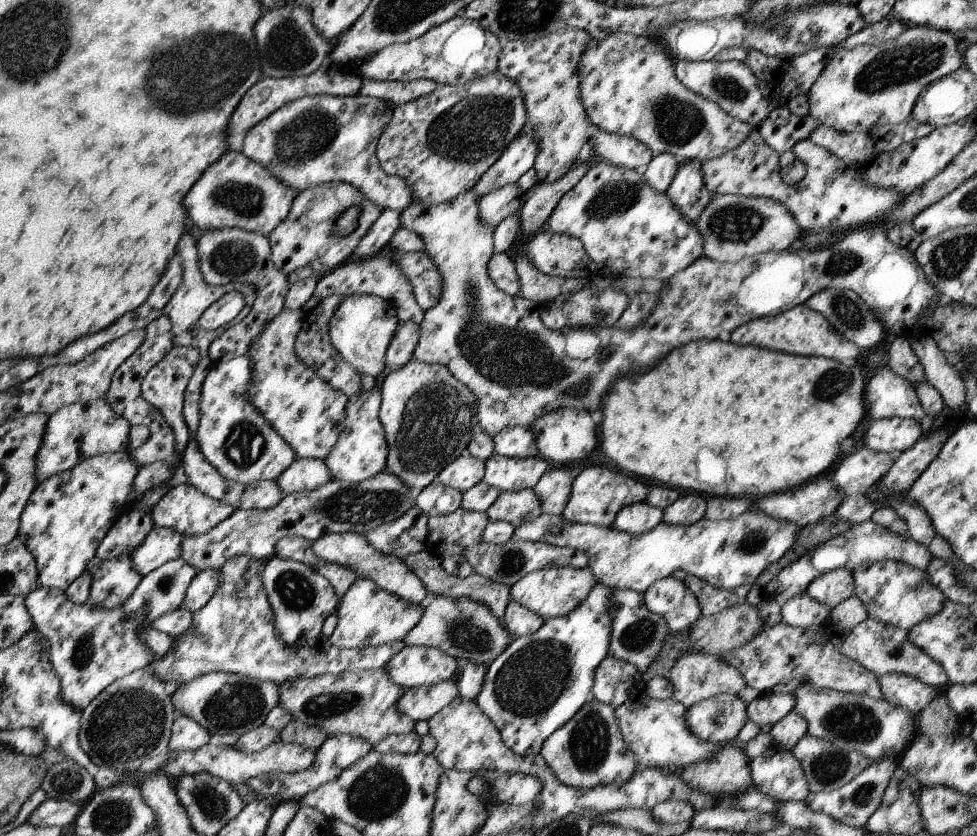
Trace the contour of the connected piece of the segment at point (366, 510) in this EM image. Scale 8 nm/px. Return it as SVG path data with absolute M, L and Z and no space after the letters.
M382 471L359 483L332 478L324 487L318 487L315 491L285 495L274 508L240 508L204 534L183 535L178 559L186 561L198 571L218 571L230 559L242 555L250 555L268 562L274 556L279 540L284 537L304 537L315 541L324 535L337 532L364 534L407 515L417 502L412 496L412 489L394 473Z

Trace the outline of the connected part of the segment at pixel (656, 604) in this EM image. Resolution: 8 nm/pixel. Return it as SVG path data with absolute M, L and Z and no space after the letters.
M675 575L658 579L644 595L646 608L665 618L670 632L684 634L700 619L701 610L692 591Z

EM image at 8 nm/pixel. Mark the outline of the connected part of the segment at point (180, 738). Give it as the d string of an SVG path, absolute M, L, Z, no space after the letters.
M176 714L168 751L198 751L210 737L211 733L194 718Z

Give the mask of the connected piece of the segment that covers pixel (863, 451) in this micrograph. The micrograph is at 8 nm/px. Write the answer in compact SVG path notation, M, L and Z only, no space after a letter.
M862 447L861 449L854 449L854 452L850 452L842 464L832 470L832 476L830 479L833 480L837 487L841 488L841 491L845 494L843 501L837 508L836 514L841 519L851 522L854 525L869 521L872 515L877 511L877 504L868 500L865 495L867 490L874 484L878 484L881 478L892 468L896 456L885 453L876 452L875 450L869 449L868 447Z

